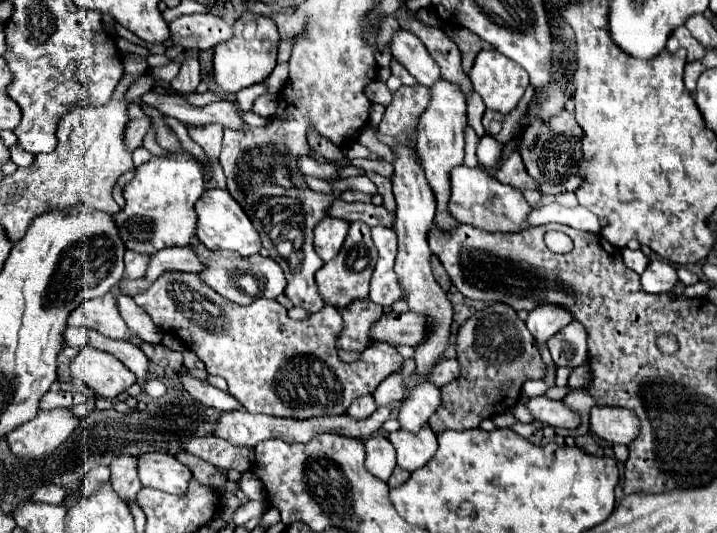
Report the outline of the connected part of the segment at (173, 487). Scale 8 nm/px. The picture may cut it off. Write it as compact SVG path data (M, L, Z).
M167 452L139 454L139 480L145 488L157 488L169 494L183 496L187 492L191 470Z

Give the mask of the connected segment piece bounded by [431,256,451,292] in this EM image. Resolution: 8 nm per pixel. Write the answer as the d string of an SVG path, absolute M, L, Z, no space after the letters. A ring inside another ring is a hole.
M435 256L431 258L431 268L433 268L433 276L435 276L437 284L439 284L445 292L449 292L449 288L451 288L451 280L449 280L449 276L447 276L443 264L439 262L439 258L435 258Z

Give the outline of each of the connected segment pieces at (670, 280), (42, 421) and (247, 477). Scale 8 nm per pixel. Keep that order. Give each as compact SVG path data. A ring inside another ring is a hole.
M651 260L647 270L641 274L641 284L651 294L671 292L677 284L677 270L663 260Z
M69 408L39 410L33 420L11 430L7 442L15 456L39 458L63 444L77 424L79 418Z
M245 472L239 480L239 488L243 490L243 494L249 498L249 500L263 500L265 494L263 494L263 484L259 482L259 478L255 478L251 472Z

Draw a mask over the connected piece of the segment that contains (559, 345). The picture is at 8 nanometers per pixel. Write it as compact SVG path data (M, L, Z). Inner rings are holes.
M573 320L547 340L547 348L557 366L581 366L587 360L587 332Z

